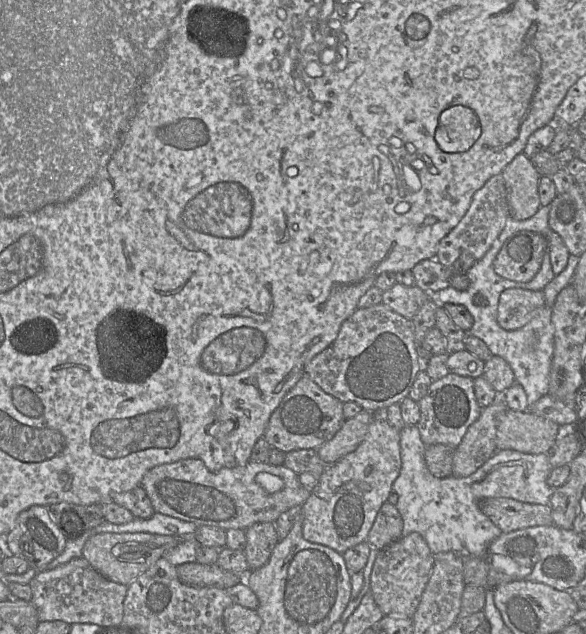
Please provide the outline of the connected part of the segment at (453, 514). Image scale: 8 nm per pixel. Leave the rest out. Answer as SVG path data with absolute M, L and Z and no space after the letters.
M405 425L400 431L401 469L392 484L392 492L398 496L395 507L403 521L402 536L412 532L419 533L433 555L454 551L464 557L483 556L488 546L502 531L485 514L481 512L478 502L482 498L512 498L530 504L549 505L554 489L547 484L552 470L546 453L528 454L515 450L497 450L476 472L468 477L449 476L436 478L428 470L424 454L426 445L422 442L416 425Z

